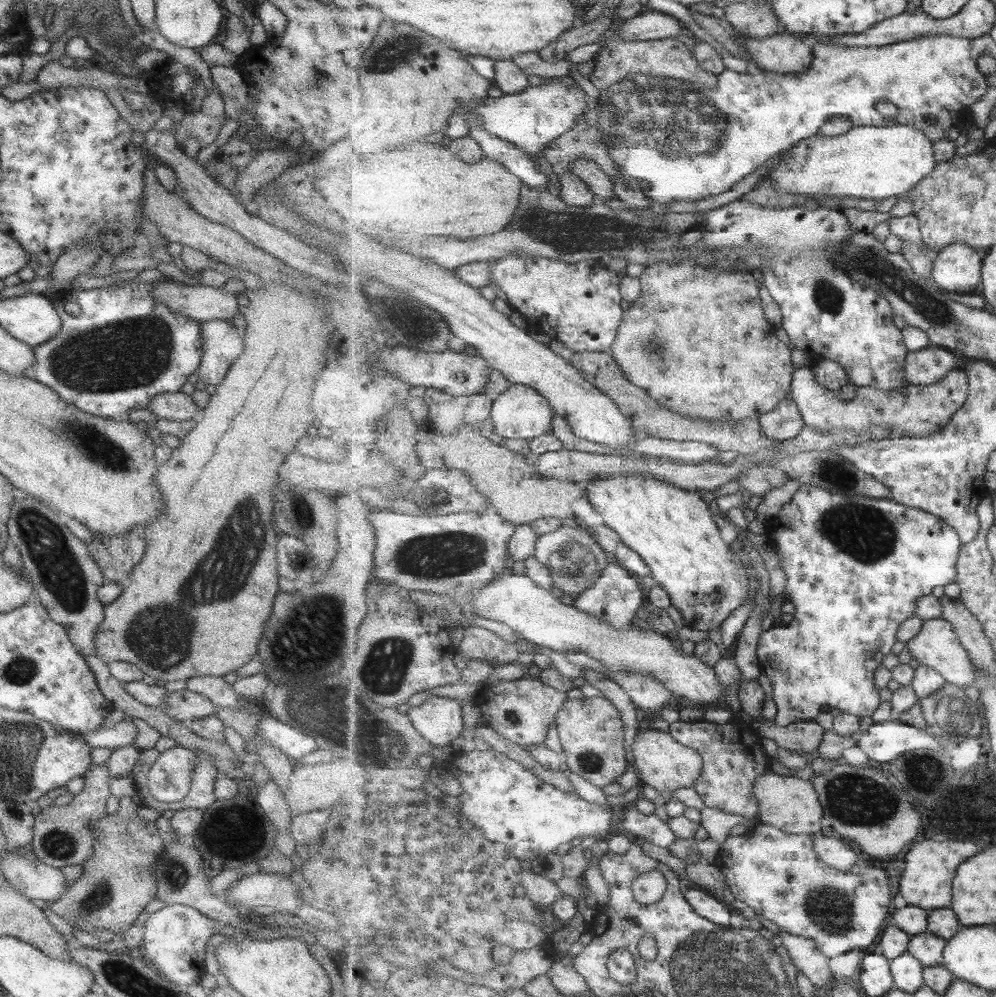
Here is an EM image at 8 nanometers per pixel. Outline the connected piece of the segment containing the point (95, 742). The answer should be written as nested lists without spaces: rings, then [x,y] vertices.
[[[123,720],[107,728],[102,724],[99,728],[82,733],[86,744],[92,748],[117,749],[134,744],[139,730],[134,722]]]

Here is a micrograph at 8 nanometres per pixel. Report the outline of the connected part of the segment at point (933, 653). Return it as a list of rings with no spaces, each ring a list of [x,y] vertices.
[[[944,617],[924,621],[921,632],[908,643],[907,647],[914,659],[920,664],[938,670],[948,683],[962,688],[977,685],[979,678],[973,659],[954,630],[954,624]]]

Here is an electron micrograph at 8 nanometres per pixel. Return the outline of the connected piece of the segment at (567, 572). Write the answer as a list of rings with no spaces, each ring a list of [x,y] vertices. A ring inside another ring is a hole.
[[[567,525],[539,537],[535,556],[552,570],[556,583],[555,592],[574,597],[594,587],[613,560],[608,558],[608,552],[594,540],[592,534],[579,527],[572,528]]]

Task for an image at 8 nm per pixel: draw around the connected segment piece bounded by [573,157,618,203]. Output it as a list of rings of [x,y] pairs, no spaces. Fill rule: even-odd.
[[[586,157],[583,160],[576,160],[573,173],[589,184],[597,197],[602,199],[602,203],[618,198],[611,176],[601,168],[600,164],[593,162],[590,157],[588,160]]]

